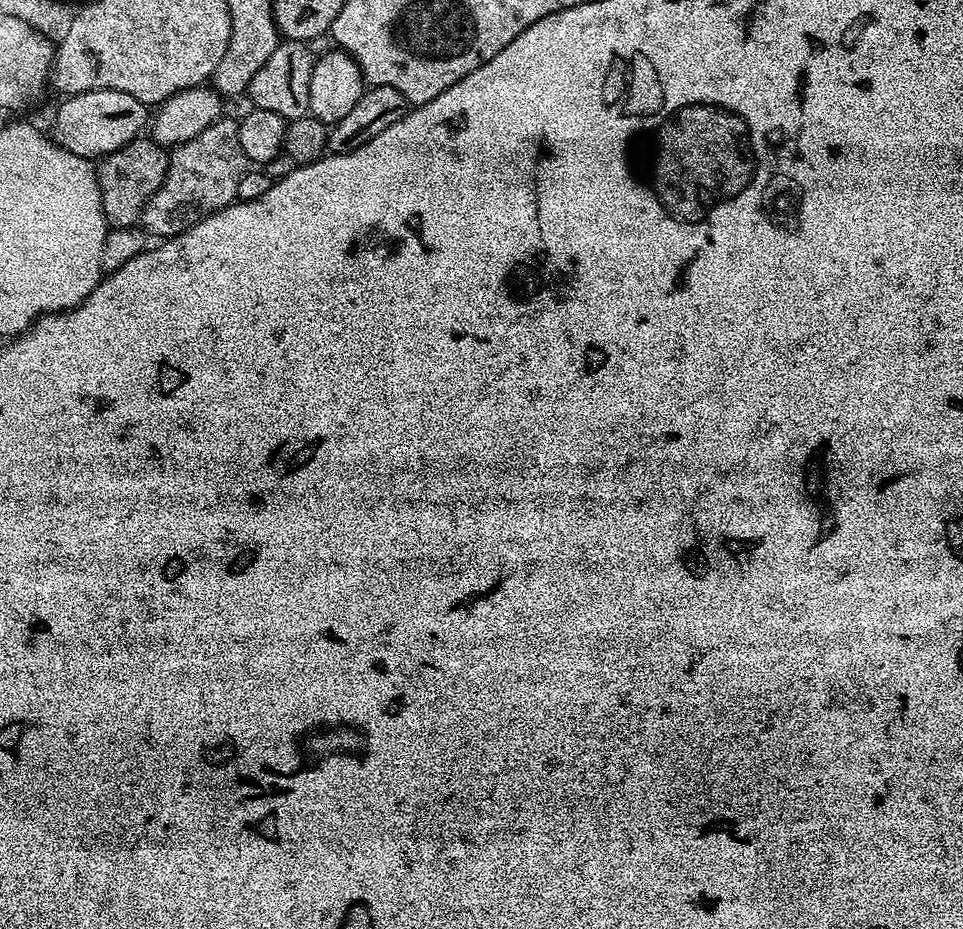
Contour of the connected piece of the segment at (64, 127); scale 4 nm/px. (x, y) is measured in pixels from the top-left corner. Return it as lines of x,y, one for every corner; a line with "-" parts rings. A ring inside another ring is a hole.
118,90
86,91
62,100
52,120
51,139
70,154
89,158
103,158
116,149
137,139
150,120
149,109
138,98

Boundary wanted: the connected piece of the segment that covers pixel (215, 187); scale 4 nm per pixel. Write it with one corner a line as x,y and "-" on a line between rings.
227,118
215,120
213,124
206,126
206,130
202,130
202,134
198,134
198,138
190,138
188,142
177,144
168,152
166,178
162,186
158,186
150,202
146,202
144,212
140,216
143,231
160,236
156,238
177,236
190,230
190,226
194,226
202,218
222,210
228,204
237,203
238,182
249,168
250,161
246,158
246,154
242,154
242,142
238,142
237,121
227,120

